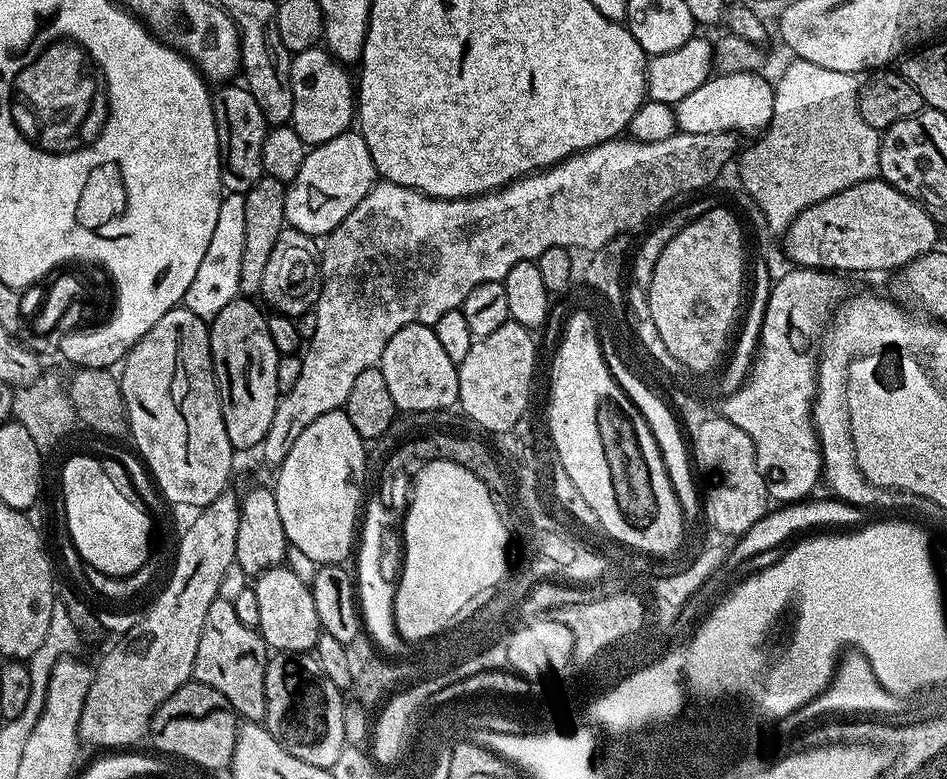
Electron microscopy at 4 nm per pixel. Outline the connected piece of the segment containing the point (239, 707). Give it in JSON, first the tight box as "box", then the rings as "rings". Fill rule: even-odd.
{"box":[192,598,270,722],"rings":[[[217,598],[206,614],[206,622],[198,638],[198,654],[194,654],[192,667],[195,683],[218,690],[232,703],[233,712],[245,721],[256,722],[263,717],[266,706],[264,679],[269,659],[270,649],[259,631],[242,624],[233,601]]]}

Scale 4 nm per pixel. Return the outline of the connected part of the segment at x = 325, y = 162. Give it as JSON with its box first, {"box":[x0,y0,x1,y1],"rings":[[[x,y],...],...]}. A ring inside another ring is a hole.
{"box":[285,130,378,238],"rings":[[[349,130],[305,151],[302,170],[287,185],[285,194],[285,225],[313,238],[327,237],[366,198],[378,173],[370,158],[370,150],[359,131]]]}

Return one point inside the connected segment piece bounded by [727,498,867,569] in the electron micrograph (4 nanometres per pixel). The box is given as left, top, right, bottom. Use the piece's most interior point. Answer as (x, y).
(777, 526)

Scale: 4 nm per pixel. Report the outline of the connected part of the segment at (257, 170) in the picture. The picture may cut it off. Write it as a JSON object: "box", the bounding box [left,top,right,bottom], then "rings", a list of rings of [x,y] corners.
{"box":[212,82,270,194],"rings":[[[228,82],[217,88],[220,89],[212,92],[212,109],[214,126],[218,130],[220,183],[229,193],[245,194],[264,175],[262,142],[270,131],[270,126],[262,118],[262,110],[258,110],[254,94],[250,94],[250,90],[243,83]]]}

